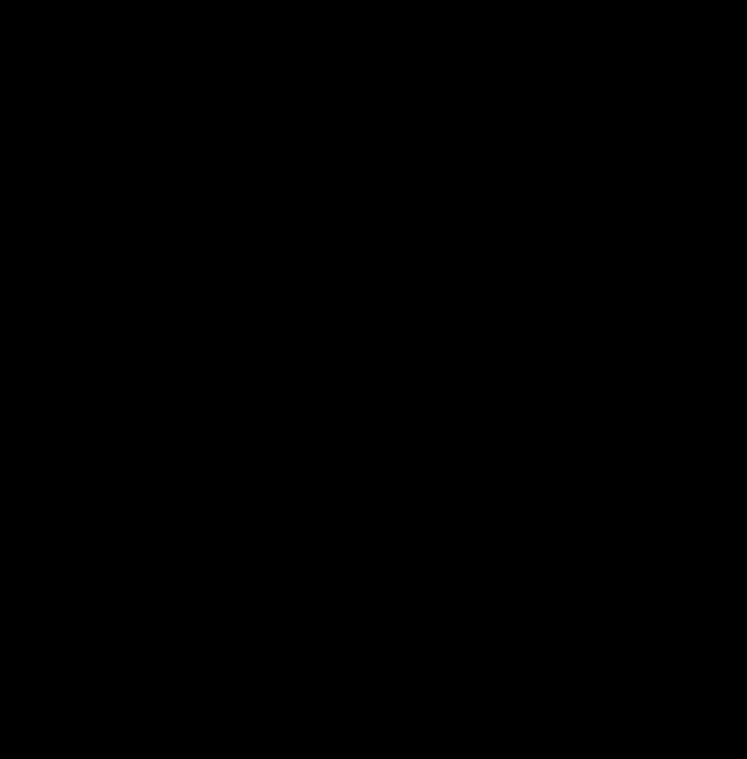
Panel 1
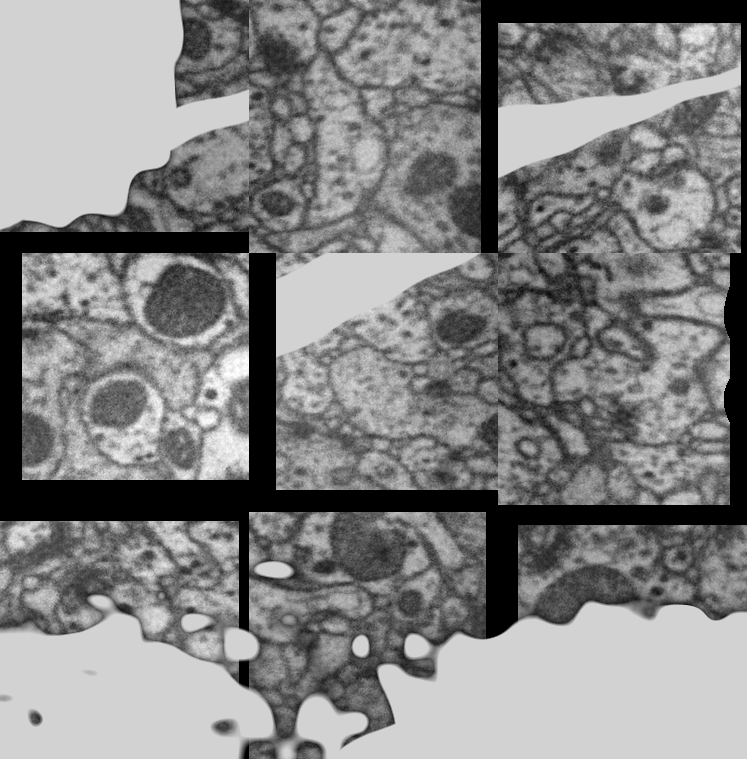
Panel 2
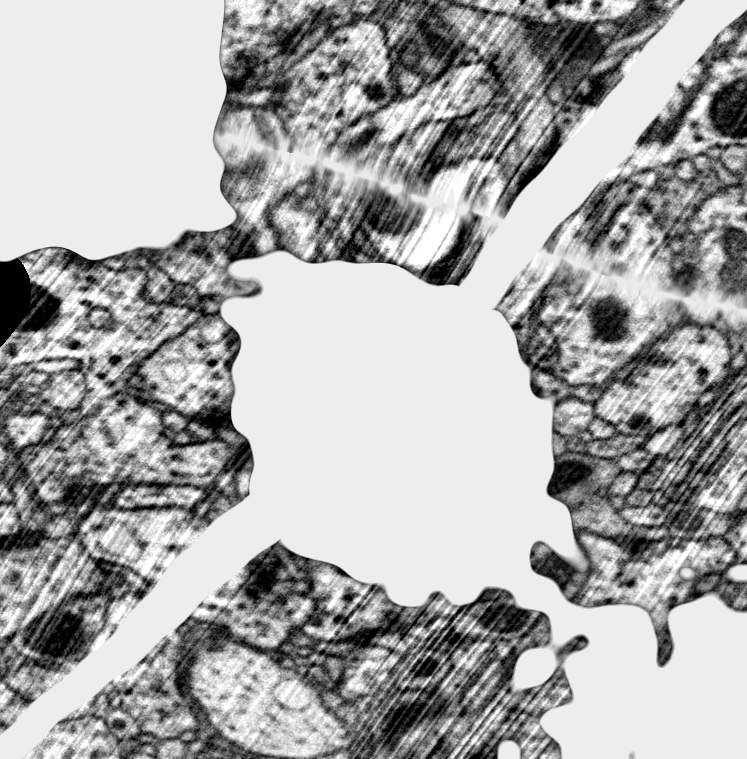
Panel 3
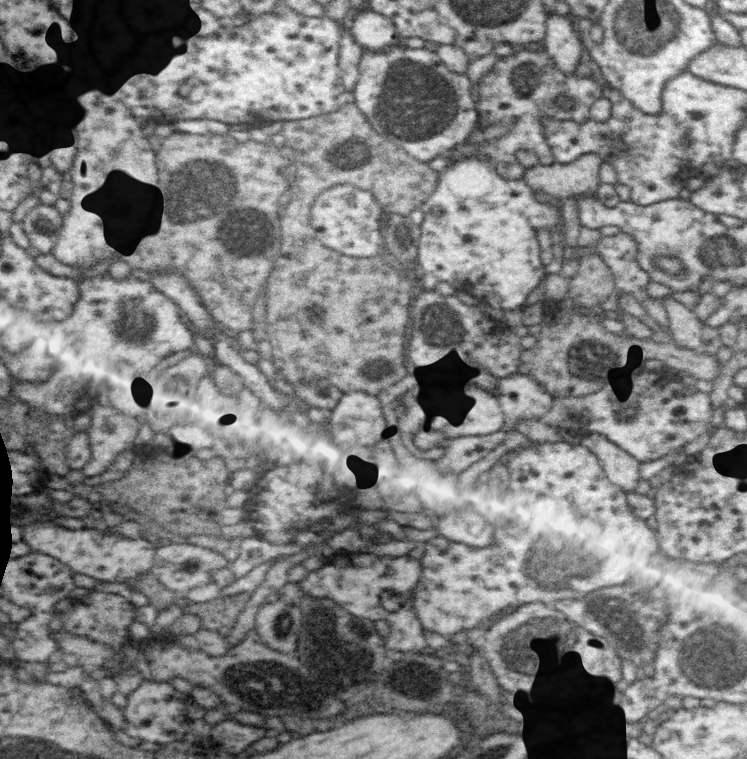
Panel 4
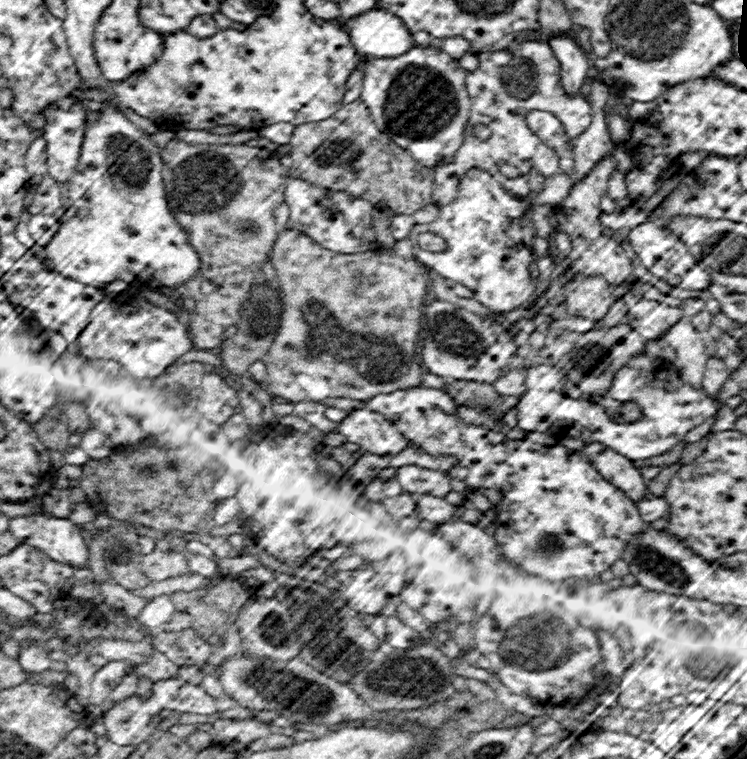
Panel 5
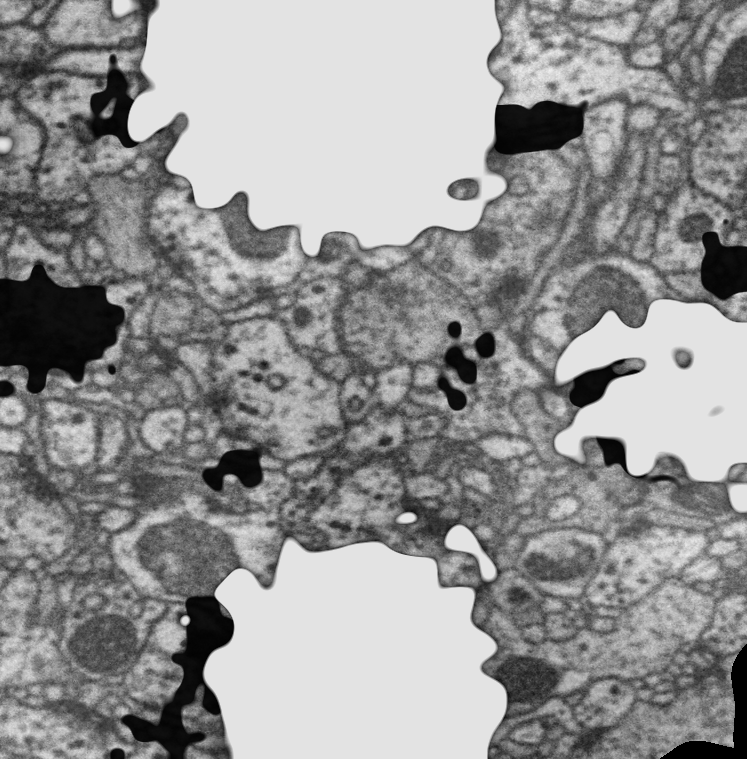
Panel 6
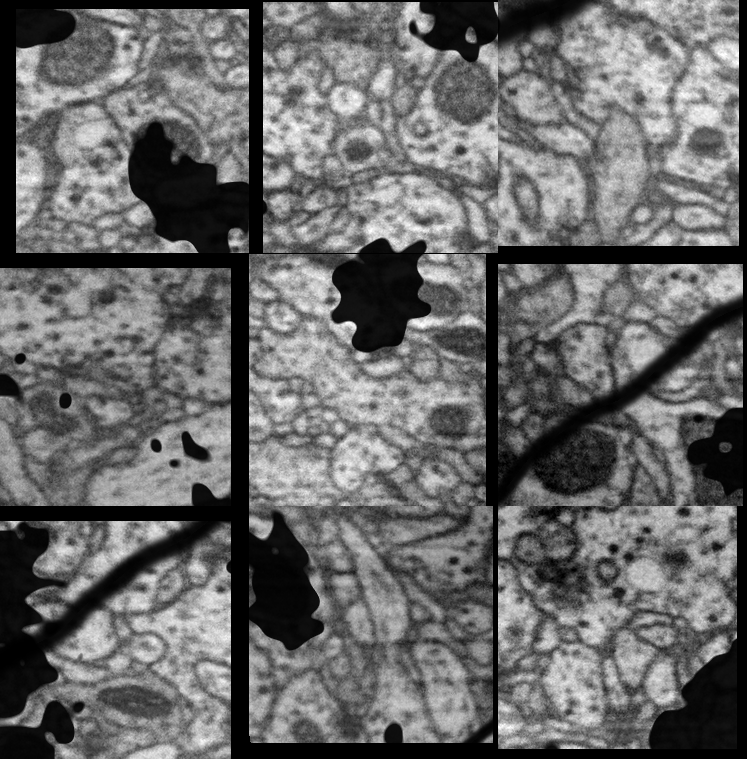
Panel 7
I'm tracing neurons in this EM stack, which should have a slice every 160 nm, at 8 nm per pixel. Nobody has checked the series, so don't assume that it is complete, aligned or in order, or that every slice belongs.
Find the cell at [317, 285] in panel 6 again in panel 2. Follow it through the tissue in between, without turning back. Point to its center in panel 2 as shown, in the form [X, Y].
[193, 44]

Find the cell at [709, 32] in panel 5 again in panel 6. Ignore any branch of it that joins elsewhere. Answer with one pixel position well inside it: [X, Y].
[102, 16]

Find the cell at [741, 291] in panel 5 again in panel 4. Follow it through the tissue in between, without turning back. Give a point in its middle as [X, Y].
[719, 246]

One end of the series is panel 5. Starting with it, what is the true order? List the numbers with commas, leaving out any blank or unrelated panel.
5, 4, 2, 6, 7, 3

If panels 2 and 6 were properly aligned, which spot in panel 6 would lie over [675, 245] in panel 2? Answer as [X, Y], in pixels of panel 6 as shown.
[69, 465]

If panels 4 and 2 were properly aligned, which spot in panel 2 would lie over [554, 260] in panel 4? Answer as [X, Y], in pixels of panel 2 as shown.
[540, 490]

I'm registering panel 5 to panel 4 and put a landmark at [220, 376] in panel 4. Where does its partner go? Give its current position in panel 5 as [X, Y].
[223, 376]

